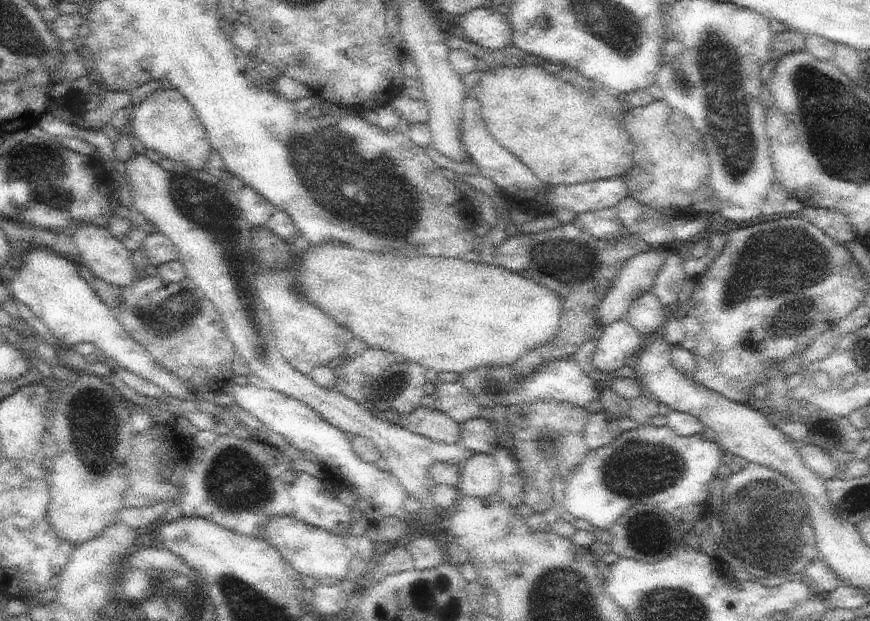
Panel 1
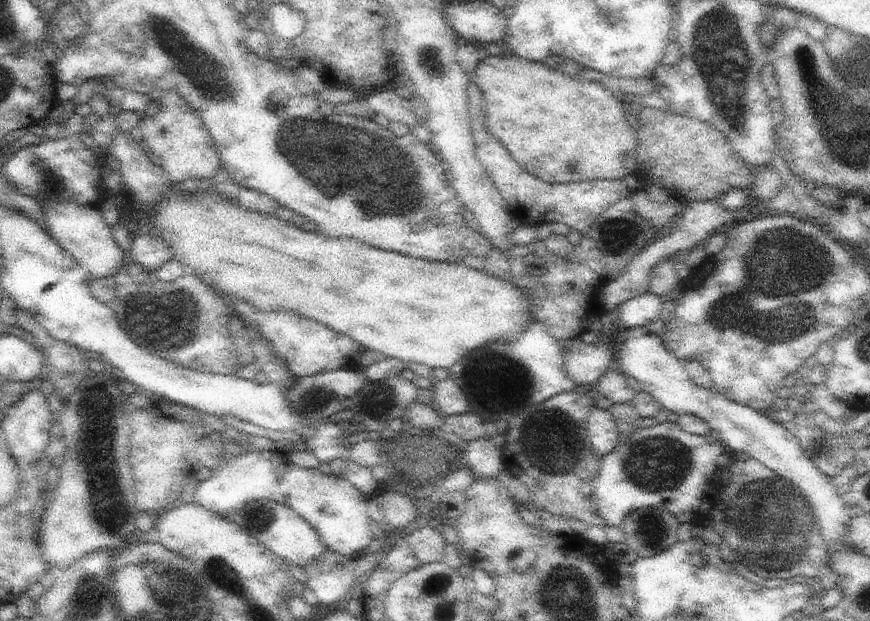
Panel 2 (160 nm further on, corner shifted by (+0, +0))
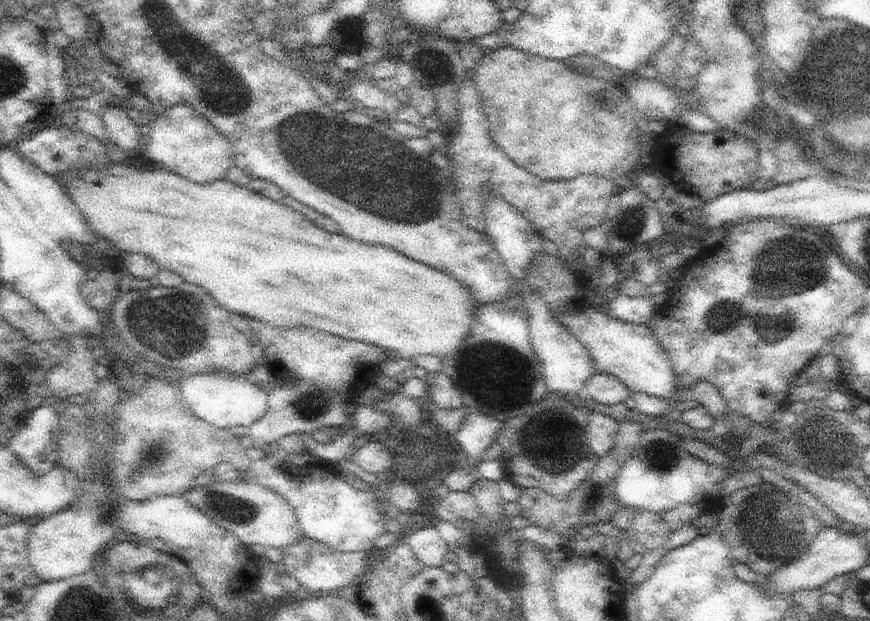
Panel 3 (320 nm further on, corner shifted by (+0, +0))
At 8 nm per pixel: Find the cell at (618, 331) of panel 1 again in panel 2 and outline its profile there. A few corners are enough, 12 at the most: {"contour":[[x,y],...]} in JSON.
{"contour":[[608,339],[560,341],[566,374],[594,386],[615,366]]}

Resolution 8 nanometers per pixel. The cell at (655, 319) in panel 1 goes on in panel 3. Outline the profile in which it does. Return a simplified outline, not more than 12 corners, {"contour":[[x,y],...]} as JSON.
{"contour":[[619,295],[610,303],[612,316],[646,324],[657,307],[652,296]]}

